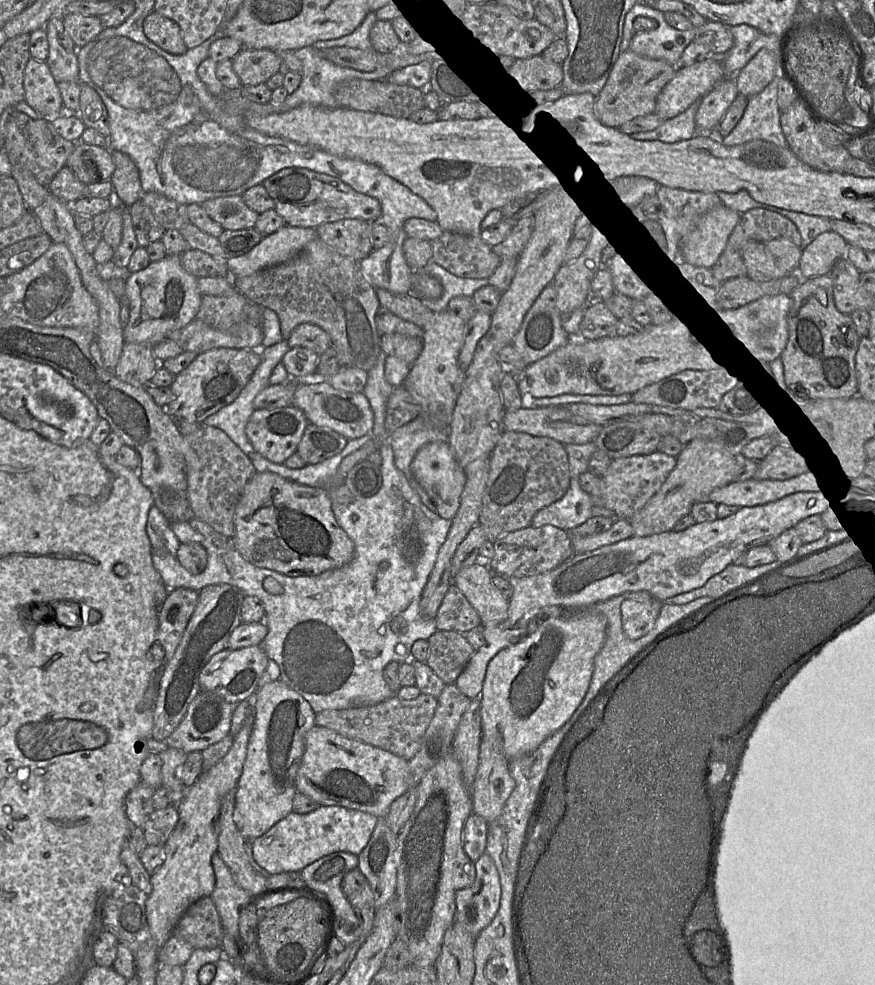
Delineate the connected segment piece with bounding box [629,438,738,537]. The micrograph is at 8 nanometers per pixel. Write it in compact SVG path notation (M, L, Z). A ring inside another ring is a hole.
M696 438L684 445L680 454L676 457L674 469L667 476L660 489L643 508L629 519L633 529L633 536L646 537L673 530L676 522L682 517L687 516L695 503L708 502L707 499L711 492L733 481L737 463L738 458L726 454L710 441Z

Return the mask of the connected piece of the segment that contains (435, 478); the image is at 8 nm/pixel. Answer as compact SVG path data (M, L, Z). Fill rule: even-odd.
M435 441L423 445L416 453L411 471L436 506L436 513L447 520L452 520L460 506L460 497L466 482L464 469L457 462L448 441Z

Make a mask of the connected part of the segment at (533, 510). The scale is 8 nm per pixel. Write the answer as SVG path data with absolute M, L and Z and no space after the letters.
M504 431L490 456L490 471L482 500L479 524L488 541L531 526L534 515L561 499L570 486L565 446L555 439Z

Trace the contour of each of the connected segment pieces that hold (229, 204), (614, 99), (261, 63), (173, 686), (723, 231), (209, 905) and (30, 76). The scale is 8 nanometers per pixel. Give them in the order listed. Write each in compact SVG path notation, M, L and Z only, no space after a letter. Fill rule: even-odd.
M241 196L209 199L200 204L206 214L224 230L254 228L259 214L251 210Z
M631 50L620 53L609 77L596 96L595 117L606 127L619 128L626 122L654 112L656 98L674 76L677 66L642 57Z
M243 49L233 59L233 70L240 79L242 86L265 84L274 74L281 71L279 53L271 49Z
M213 584L201 589L196 607L189 619L171 660L166 663L159 683L154 714L152 740L163 742L183 720L189 704L201 692L199 675L202 668L216 653L226 649L232 631L241 621L244 594L230 584Z
M723 204L705 213L684 246L683 258L712 268L723 253L740 215Z
M212 898L194 902L181 916L172 935L189 943L194 950L221 947L224 930Z
M32 58L29 59L24 71L23 86L25 90L25 102L34 111L41 114L43 119L53 122L65 114L58 83L55 81L46 62L39 62Z

